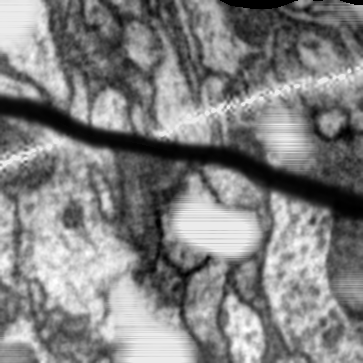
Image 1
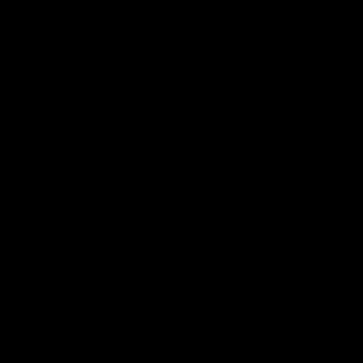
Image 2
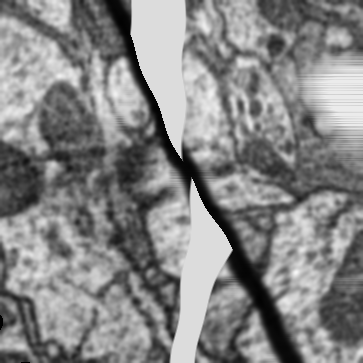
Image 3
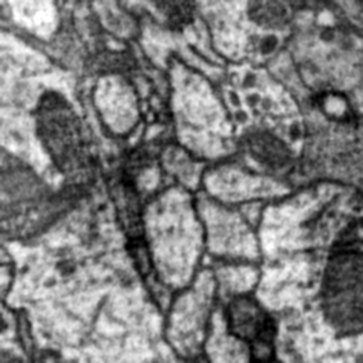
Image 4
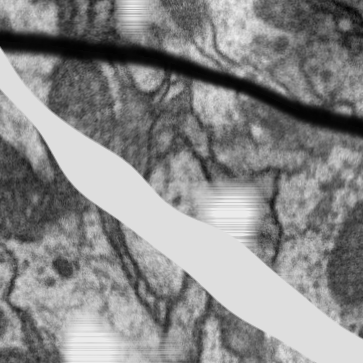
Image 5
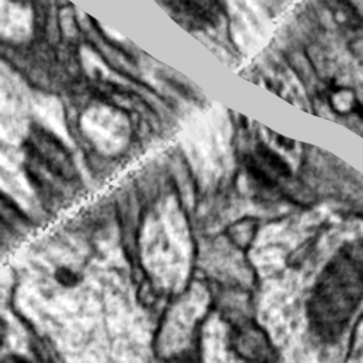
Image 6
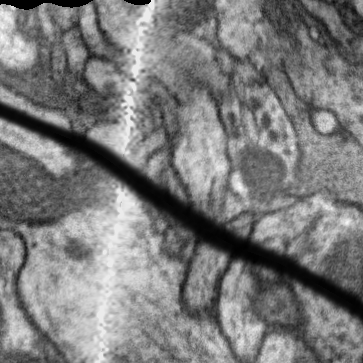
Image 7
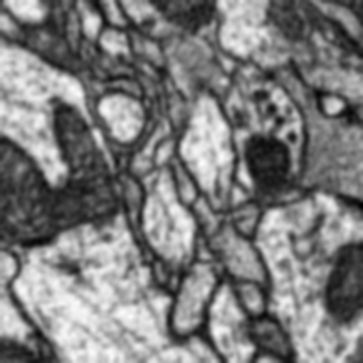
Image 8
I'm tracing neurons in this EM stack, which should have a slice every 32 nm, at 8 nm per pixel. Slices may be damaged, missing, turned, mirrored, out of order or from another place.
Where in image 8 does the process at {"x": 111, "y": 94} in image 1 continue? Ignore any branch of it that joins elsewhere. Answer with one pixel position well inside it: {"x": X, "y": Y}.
{"x": 124, "y": 116}

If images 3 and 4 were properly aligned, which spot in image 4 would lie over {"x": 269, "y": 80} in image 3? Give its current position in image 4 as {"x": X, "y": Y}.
{"x": 263, "y": 73}

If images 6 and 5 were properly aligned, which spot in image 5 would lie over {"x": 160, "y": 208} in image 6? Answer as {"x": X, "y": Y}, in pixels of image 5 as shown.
{"x": 171, "y": 157}

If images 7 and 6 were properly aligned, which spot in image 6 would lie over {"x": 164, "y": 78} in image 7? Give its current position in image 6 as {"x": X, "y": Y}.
{"x": 159, "y": 90}

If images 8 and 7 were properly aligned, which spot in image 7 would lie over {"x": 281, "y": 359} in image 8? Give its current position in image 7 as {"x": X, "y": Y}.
{"x": 292, "y": 331}

